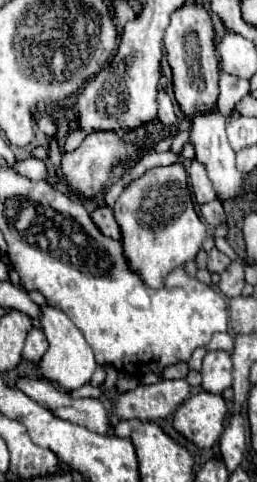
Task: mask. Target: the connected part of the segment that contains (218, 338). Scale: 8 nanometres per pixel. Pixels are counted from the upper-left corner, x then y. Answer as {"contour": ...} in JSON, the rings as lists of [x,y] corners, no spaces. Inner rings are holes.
{"contour":[[[215,333],[211,343],[207,345],[209,351],[215,351],[215,349],[221,349],[221,351],[227,351],[231,353],[233,351],[233,337],[229,333]]]}

